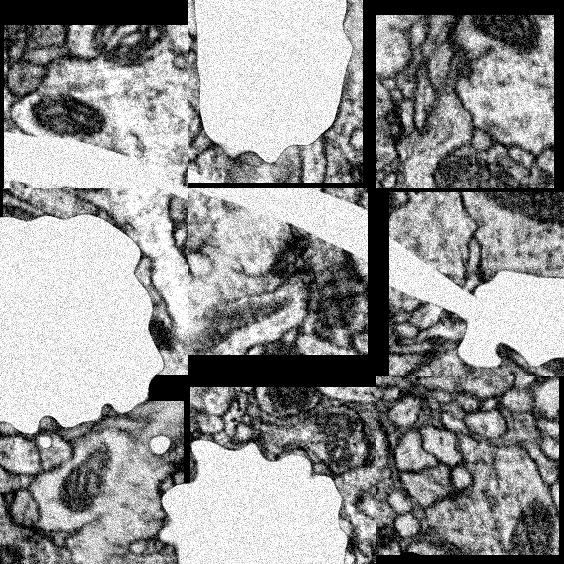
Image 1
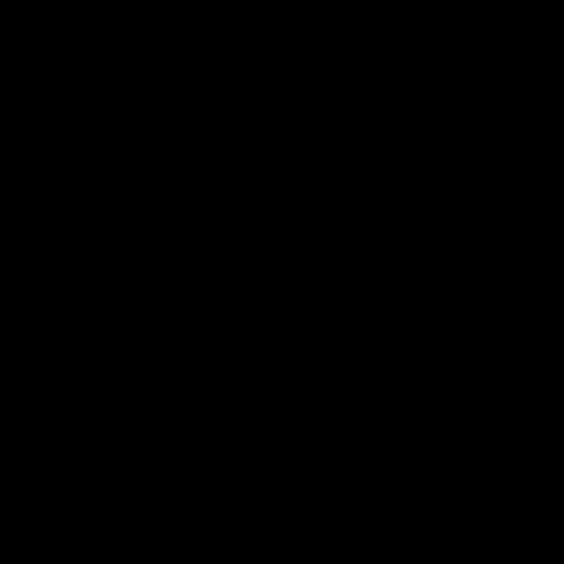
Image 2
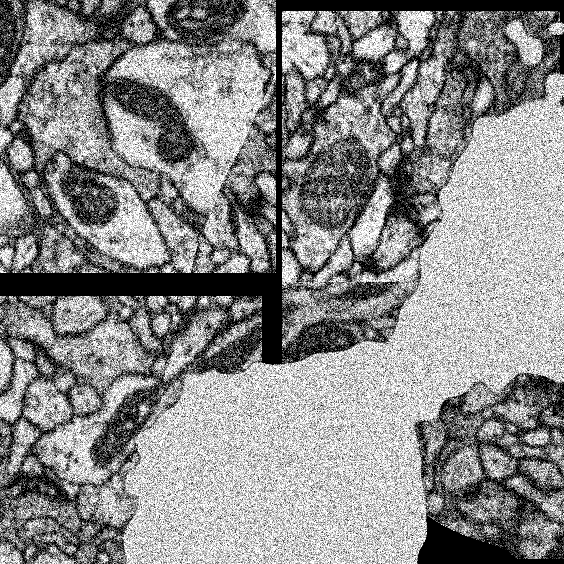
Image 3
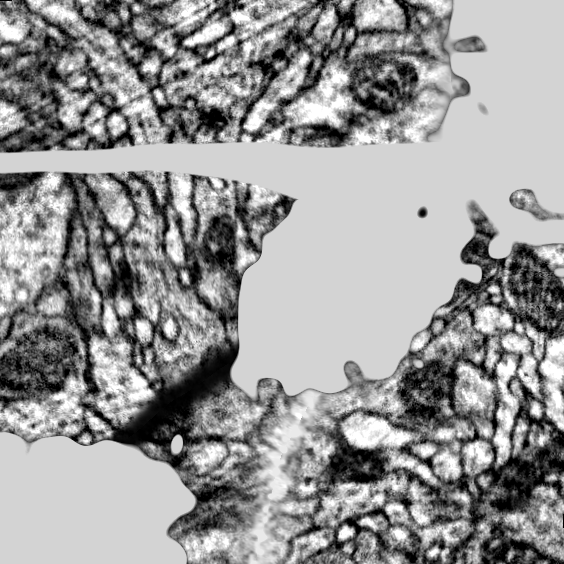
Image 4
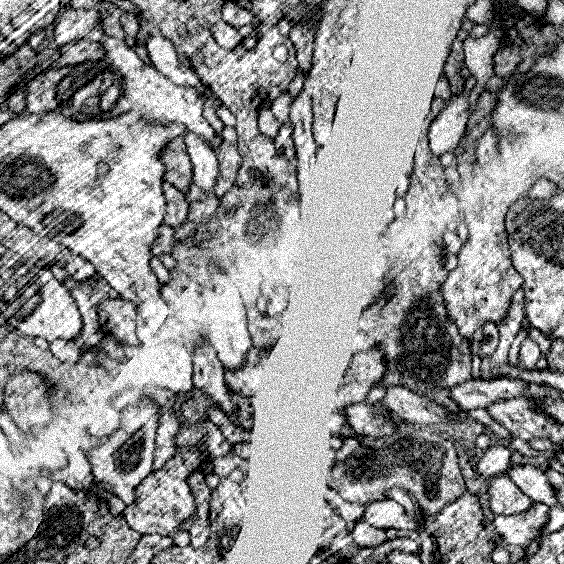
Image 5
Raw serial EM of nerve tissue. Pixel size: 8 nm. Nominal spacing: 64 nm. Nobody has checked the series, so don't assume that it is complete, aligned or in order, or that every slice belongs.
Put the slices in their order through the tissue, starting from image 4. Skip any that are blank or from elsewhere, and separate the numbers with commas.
4, 5, 1, 3

